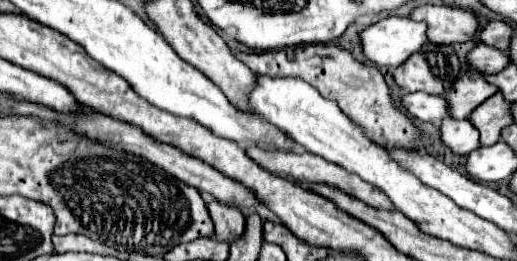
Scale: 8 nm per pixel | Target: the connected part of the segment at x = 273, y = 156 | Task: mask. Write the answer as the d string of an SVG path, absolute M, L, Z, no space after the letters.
M248 145L246 147L246 153L258 163L258 165L264 165L264 169L272 171L272 173L278 173L282 177L290 177L294 181L302 181L302 183L330 183L342 191L346 191L348 195L368 203L370 207L376 207L376 209L386 209L386 211L394 211L394 205L392 201L386 197L386 193L382 193L378 187L366 183L364 179L360 179L356 173L348 173L344 167L340 165L334 165L318 155L312 155L312 153L304 153L304 155L296 155L296 153L286 153L286 151L268 151L268 149L262 149L262 147L256 147L256 145Z

